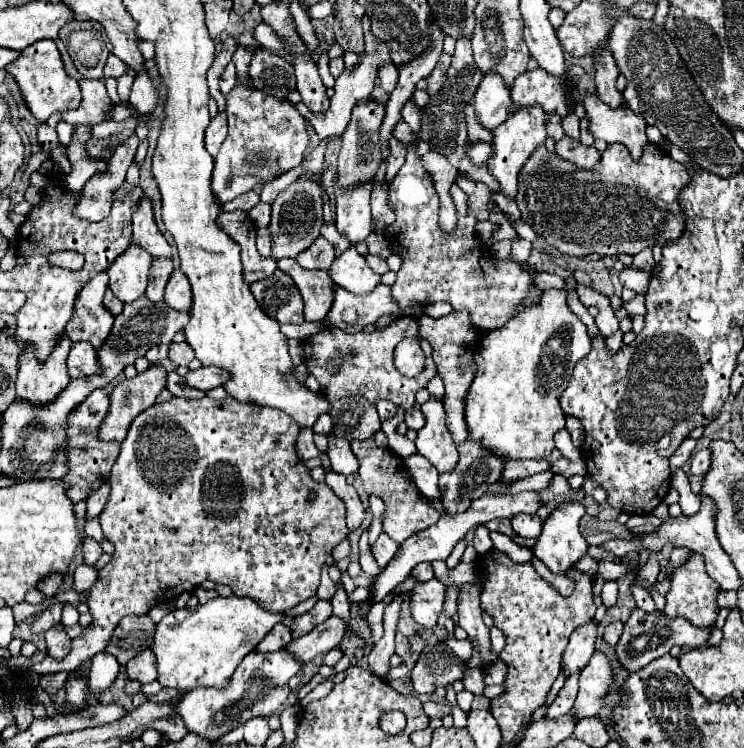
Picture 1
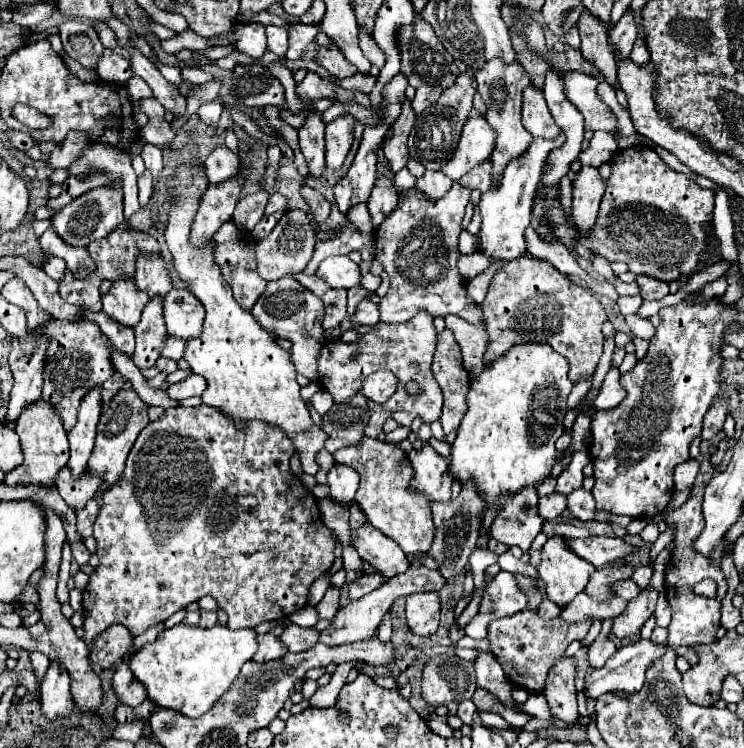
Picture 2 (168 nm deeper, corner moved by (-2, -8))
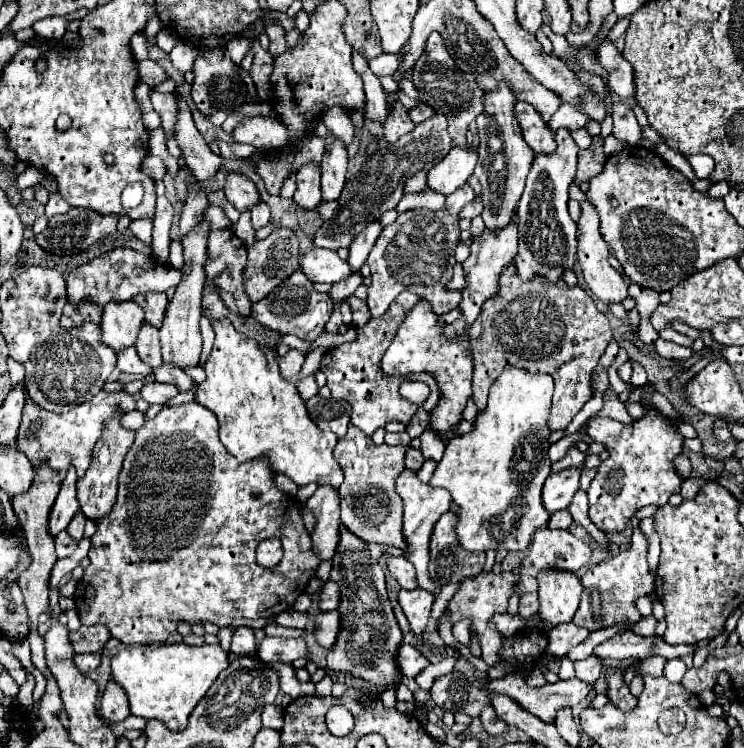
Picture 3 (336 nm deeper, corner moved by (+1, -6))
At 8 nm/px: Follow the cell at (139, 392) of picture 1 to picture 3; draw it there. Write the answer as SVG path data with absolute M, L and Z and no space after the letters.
M123 413L115 415L115 423L111 423L111 427L107 427L107 435L103 435L103 439L99 439L99 443L95 445L93 461L91 461L91 467L87 469L87 475L77 483L77 501L79 501L81 513L93 521L99 521L111 513L111 509L115 505L115 497L117 497L117 479L119 479L121 463L125 459L125 453L133 445L135 433L123 431L123 427L119 427L121 417L123 417Z

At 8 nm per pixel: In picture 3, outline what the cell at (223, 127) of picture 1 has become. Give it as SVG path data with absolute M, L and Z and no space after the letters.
M229 173L227 175L227 183L223 187L223 193L227 197L227 201L237 209L237 211L247 211L253 209L261 197L257 187L243 175L239 173Z

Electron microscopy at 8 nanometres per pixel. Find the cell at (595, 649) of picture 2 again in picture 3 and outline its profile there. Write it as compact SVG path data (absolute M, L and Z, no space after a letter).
M591 655L585 661L577 661L575 663L575 677L581 679L581 681L585 681L585 683L589 683L589 685L595 685L595 681L601 675L601 669L603 667L599 663L599 657Z

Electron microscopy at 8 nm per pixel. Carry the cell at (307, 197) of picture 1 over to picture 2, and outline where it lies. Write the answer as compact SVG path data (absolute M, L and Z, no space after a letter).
M288 209L278 221L278 225L272 229L272 233L256 243L256 259L258 259L260 277L266 281L274 281L276 277L302 271L312 259L314 243L316 243L316 229L310 221L310 215L302 209Z

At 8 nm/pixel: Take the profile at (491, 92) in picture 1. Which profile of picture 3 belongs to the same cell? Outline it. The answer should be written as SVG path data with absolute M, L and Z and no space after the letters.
M453 147L447 157L437 163L427 175L427 187L441 195L451 195L455 189L465 185L477 163L477 153L473 149Z

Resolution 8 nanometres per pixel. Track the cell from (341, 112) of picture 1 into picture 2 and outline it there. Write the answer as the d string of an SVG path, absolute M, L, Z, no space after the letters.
M340 115L326 125L326 165L330 169L340 169L346 159L350 145L354 141L354 117Z

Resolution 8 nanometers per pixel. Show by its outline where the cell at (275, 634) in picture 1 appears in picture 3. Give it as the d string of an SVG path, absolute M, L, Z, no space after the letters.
M239 627L235 633L233 633L233 639L231 639L231 651L233 653L239 653L239 655L245 655L245 653L255 653L255 635L253 635L253 629L249 627Z

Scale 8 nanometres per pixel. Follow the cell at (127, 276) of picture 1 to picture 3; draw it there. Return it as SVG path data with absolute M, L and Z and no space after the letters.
M107 303L107 307L103 307L101 343L111 347L115 353L133 347L141 325L143 309L137 303Z

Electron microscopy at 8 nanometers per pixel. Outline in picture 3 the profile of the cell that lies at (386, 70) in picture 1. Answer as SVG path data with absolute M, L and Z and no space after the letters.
M391 53L391 55L379 55L375 59L369 59L369 67L371 71L381 77L381 75L393 75L393 71L399 69L401 61L397 59L399 53Z

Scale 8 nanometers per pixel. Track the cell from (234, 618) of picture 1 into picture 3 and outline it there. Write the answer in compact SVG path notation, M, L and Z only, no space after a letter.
M179 643L161 647L123 647L111 659L111 679L125 691L131 715L159 719L171 731L183 731L191 711L213 685L215 677L227 669L227 665L227 653L219 645L189 647Z

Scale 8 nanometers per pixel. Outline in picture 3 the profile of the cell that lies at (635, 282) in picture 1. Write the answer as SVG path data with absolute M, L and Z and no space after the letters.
M583 201L581 203L581 219L577 223L577 239L579 239L579 247L577 247L577 261L583 269L583 277L585 277L585 283L587 287L591 289L591 293L603 301L605 305L611 305L611 303L621 303L625 297L627 297L627 283L625 279L621 277L621 273L617 273L609 261L607 261L607 243L603 241L601 233L599 233L599 217L593 209L593 205L589 201Z

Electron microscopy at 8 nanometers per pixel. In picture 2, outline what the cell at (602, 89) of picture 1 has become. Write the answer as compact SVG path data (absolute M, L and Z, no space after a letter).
M584 9L582 19L578 19L578 29L582 37L580 53L598 69L606 83L616 85L616 55L612 53L612 45L608 43L606 27Z

